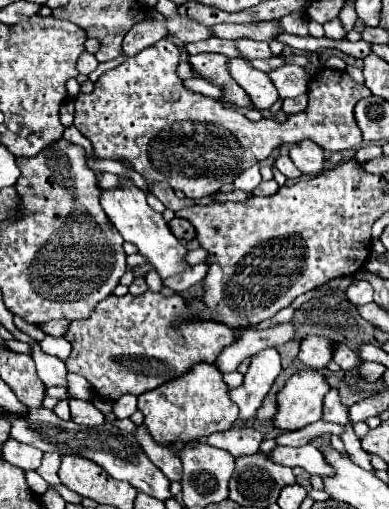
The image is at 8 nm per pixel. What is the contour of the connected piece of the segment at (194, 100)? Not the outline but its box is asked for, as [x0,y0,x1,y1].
[74,40,370,198]

